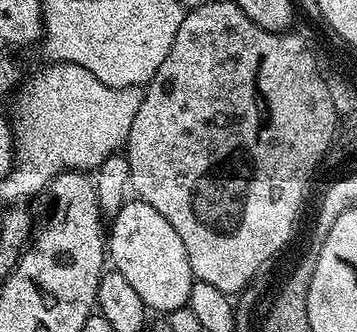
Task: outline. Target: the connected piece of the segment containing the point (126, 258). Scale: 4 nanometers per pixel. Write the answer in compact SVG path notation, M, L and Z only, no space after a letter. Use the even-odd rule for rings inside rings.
M138 197L125 202L111 223L106 239L111 266L130 281L138 297L142 297L145 308L167 313L185 306L194 280L186 257L186 245L182 245L182 237L174 233L174 225L170 225L154 205L143 203Z

